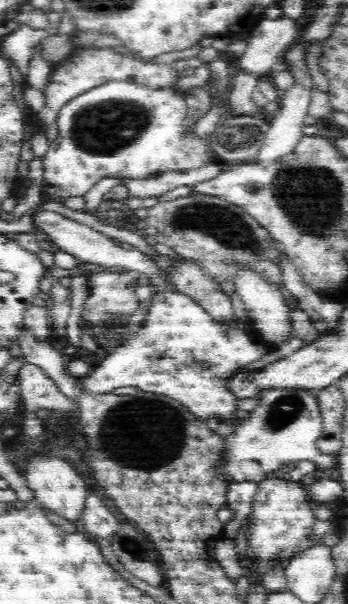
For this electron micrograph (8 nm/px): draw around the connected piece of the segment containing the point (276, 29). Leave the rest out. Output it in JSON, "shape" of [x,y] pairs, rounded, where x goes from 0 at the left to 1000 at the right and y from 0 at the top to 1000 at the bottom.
{"shape":[[[761,26],[724,50],[710,79],[687,96],[687,119],[764,126],[790,106],[813,101],[819,86],[842,76],[865,53],[865,45],[848,40],[842,30]]]}

